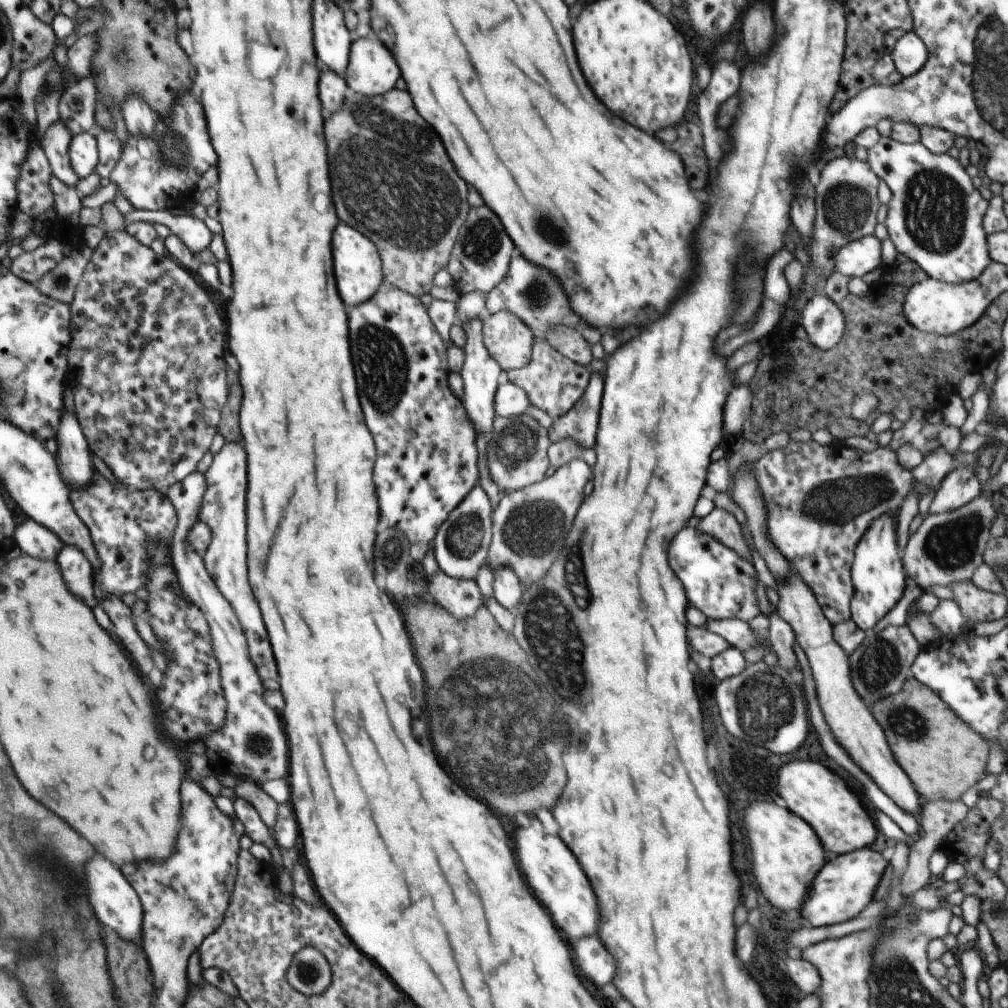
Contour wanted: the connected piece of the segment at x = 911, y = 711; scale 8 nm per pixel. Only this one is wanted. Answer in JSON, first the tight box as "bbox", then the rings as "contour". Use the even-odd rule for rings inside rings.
{"bbox":[872,676,990,801],"contour":[[[914,676],[908,678],[898,694],[881,698],[872,706],[872,714],[884,730],[887,742],[894,754],[898,766],[906,772],[906,776],[914,784],[916,792],[925,801],[934,800],[957,801],[970,787],[977,784],[988,770],[990,741],[980,736],[974,728],[964,724],[952,708],[938,696],[932,688],[918,682]]]}

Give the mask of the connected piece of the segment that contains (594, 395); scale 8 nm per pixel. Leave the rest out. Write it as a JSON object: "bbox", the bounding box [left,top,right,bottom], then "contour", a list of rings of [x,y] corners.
{"bbox":[548,374,602,448],"contour":[[[601,374],[590,375],[588,388],[584,396],[574,404],[564,416],[554,419],[548,429],[551,442],[558,439],[571,438],[580,446],[590,448],[596,442],[596,430],[598,430],[598,414],[600,414],[600,398],[602,398]]]}

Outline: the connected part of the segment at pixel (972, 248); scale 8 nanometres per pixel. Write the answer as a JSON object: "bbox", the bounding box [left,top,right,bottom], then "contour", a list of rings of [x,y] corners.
{"bbox":[867,137,991,284],"contour":[[[880,137],[880,140],[874,145],[873,148],[867,149],[868,161],[870,168],[874,171],[874,174],[884,180],[892,192],[892,197],[888,206],[888,212],[885,219],[885,225],[888,229],[889,238],[894,243],[897,252],[907,256],[910,261],[914,261],[929,277],[936,280],[947,282],[948,284],[967,283],[971,280],[976,280],[986,267],[991,263],[991,258],[988,250],[987,234],[984,232],[982,226],[985,212],[989,206],[989,201],[982,198],[978,189],[972,185],[972,179],[966,173],[966,169],[962,168],[962,164],[958,162],[958,159],[952,158],[952,156],[946,154],[934,154],[930,152],[921,141],[914,144],[906,144],[898,142],[892,138]]]}

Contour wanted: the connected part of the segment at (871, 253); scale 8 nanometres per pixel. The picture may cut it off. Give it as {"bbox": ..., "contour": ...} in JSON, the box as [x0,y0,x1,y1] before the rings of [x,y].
{"bbox":[834,236,883,277],"contour":[[[863,236],[840,248],[834,257],[839,273],[850,277],[864,276],[876,268],[883,268],[882,241],[876,236]]]}

